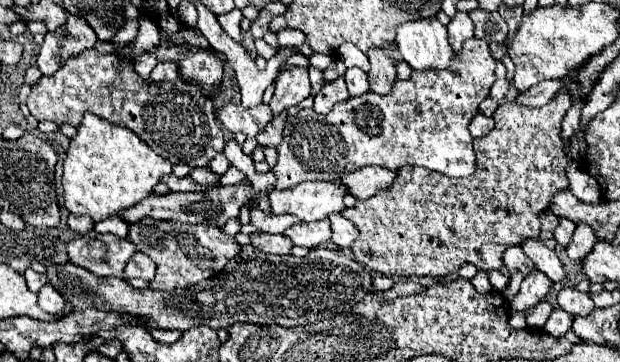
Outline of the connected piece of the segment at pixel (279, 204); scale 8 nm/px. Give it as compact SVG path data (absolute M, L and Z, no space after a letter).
M301 182L289 190L271 190L271 212L293 214L303 222L319 222L333 212L341 212L345 186L335 182Z

